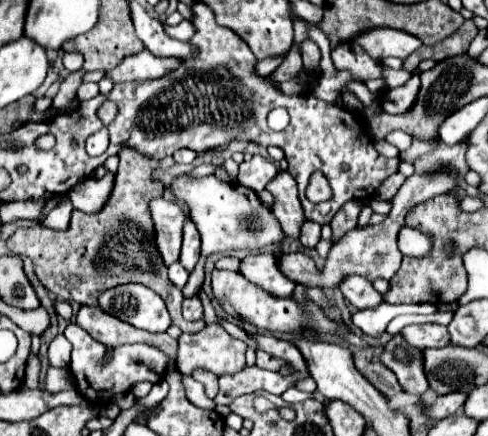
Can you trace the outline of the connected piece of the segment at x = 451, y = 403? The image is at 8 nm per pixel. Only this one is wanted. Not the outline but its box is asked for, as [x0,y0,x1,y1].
[427,391,467,419]

